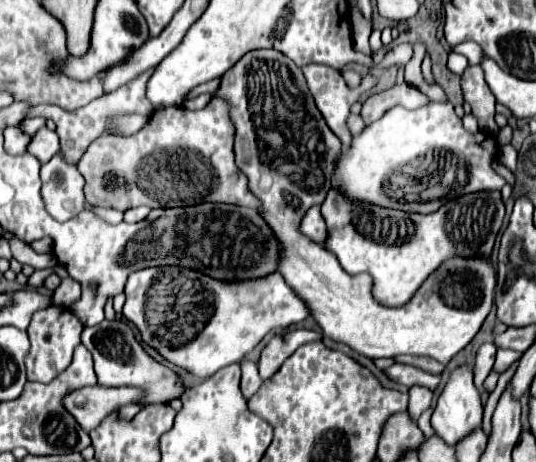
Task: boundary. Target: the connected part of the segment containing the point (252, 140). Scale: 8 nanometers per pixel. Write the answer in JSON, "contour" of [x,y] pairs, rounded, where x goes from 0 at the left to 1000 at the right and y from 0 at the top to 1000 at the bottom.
{"contour":[[[517,108],[465,113],[416,165],[409,195],[349,216],[341,221],[341,234],[375,238],[403,206],[416,208],[431,221],[431,260],[442,277],[438,290],[442,359],[450,359],[450,368],[461,377],[468,416],[491,442],[487,468],[509,494],[513,511],[528,532],[521,589],[532,597],[535,615],[573,654],[573,662],[580,667],[580,684],[591,693],[591,701],[614,732],[621,732],[625,740],[640,740],[688,775],[737,775],[748,766],[778,766],[812,775],[826,788],[834,788],[853,762],[860,762],[886,732],[924,654],[920,571],[894,558],[886,563],[841,558],[793,606],[793,615],[771,641],[767,654],[759,654],[748,667],[726,667],[696,645],[696,606],[688,602],[688,593],[670,597],[647,593],[618,545],[603,541],[595,528],[588,528],[554,498],[554,485],[565,472],[565,463],[580,446],[599,442],[618,407],[618,390],[625,381],[625,355],[629,342],[636,338],[636,303],[606,268],[599,242],[588,234],[580,199],[573,199],[565,156],[539,126],[532,126]]]}

